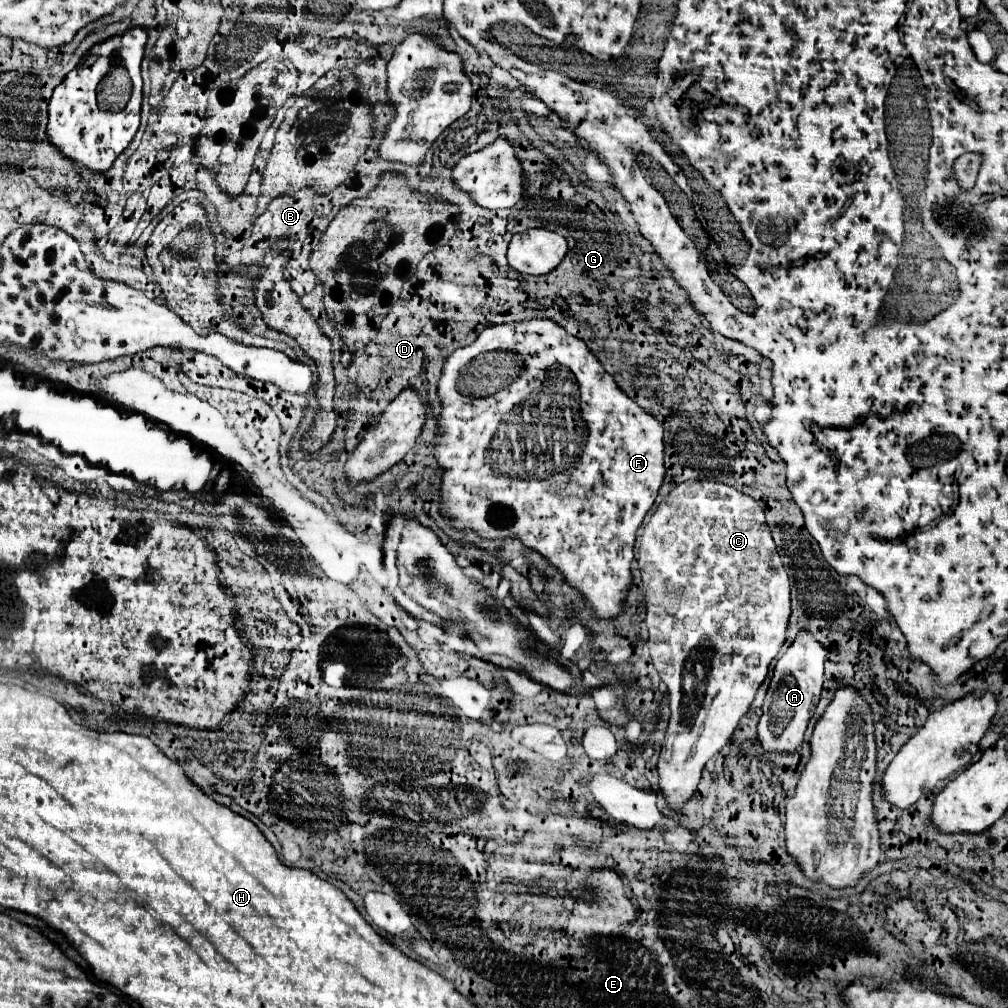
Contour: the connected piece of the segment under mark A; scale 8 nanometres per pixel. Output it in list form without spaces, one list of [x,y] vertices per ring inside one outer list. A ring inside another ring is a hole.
[[[800,630],[796,640],[788,646],[786,654],[776,662],[774,676],[770,680],[764,714],[758,722],[758,740],[770,752],[792,752],[802,744],[808,720],[818,706],[822,682],[824,682],[824,660],[828,648],[822,646],[812,632]]]

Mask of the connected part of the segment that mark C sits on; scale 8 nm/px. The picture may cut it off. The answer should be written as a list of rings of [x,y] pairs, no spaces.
[[[686,480],[682,484],[678,484],[654,510],[654,514],[650,516],[644,534],[642,534],[642,542],[640,542],[640,550],[638,550],[638,568],[642,574],[642,588],[644,588],[644,598],[646,598],[646,626],[650,630],[650,656],[652,662],[660,674],[660,680],[666,684],[668,694],[670,694],[670,722],[668,722],[668,730],[666,730],[666,742],[662,746],[660,752],[660,760],[658,760],[658,772],[660,772],[660,790],[664,792],[664,796],[670,800],[670,806],[674,810],[680,810],[682,804],[692,798],[698,790],[698,780],[702,776],[702,770],[706,766],[706,762],[718,752],[722,750],[732,732],[738,726],[738,720],[746,714],[746,710],[750,708],[758,686],[764,682],[770,662],[774,660],[774,656],[778,654],[780,646],[786,640],[786,624],[790,618],[790,578],[784,570],[782,558],[778,556],[774,538],[772,538],[772,530],[766,522],[766,512],[764,508],[752,498],[746,496],[742,492],[738,492],[732,486],[720,484],[720,482],[706,482],[706,480]]]

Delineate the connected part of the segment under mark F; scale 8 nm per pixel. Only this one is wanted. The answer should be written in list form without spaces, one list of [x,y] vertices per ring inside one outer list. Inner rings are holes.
[[[534,318],[534,320],[530,320],[530,322],[508,322],[508,324],[498,324],[498,326],[490,326],[490,328],[486,328],[486,330],[484,330],[484,332],[480,332],[480,336],[478,336],[478,338],[476,338],[476,340],[474,340],[474,344],[468,344],[468,346],[464,346],[464,348],[458,348],[458,350],[454,350],[454,352],[452,352],[452,356],[450,356],[450,358],[448,358],[448,360],[446,360],[446,364],[444,364],[444,370],[442,370],[442,378],[440,378],[440,382],[438,382],[438,396],[440,396],[440,400],[442,400],[442,414],[440,414],[440,420],[438,420],[438,426],[440,426],[440,436],[438,436],[438,440],[436,440],[436,450],[434,450],[434,456],[436,456],[436,460],[438,460],[438,464],[440,464],[440,466],[442,466],[442,468],[444,468],[444,476],[442,476],[442,508],[440,508],[440,514],[444,514],[444,516],[450,516],[450,518],[452,518],[452,526],[454,526],[454,528],[474,528],[474,530],[476,530],[476,532],[478,532],[478,534],[480,534],[480,536],[482,536],[482,538],[506,538],[506,536],[518,536],[518,538],[520,538],[520,540],[522,540],[522,542],[524,542],[524,546],[528,546],[528,548],[534,548],[534,550],[538,550],[538,552],[540,552],[540,554],[544,554],[544,556],[546,556],[546,558],[548,558],[548,560],[550,560],[550,562],[552,562],[552,564],[554,564],[554,566],[556,566],[556,568],[558,568],[558,570],[560,570],[560,572],[562,572],[562,574],[564,574],[564,578],[566,578],[566,580],[568,580],[568,582],[570,582],[570,584],[572,584],[572,586],[574,586],[574,588],[578,588],[578,590],[580,590],[580,592],[582,592],[582,594],[584,594],[584,596],[586,596],[586,600],[588,600],[588,604],[590,604],[590,606],[592,606],[592,608],[594,608],[594,610],[596,610],[596,614],[598,614],[598,616],[600,616],[600,618],[612,618],[612,616],[616,616],[616,614],[618,614],[618,612],[620,612],[620,604],[622,604],[622,600],[624,600],[624,598],[626,598],[626,592],[628,592],[628,588],[630,588],[630,584],[632,584],[632,574],[630,574],[630,562],[632,562],[632,558],[634,558],[634,554],[632,554],[632,548],[634,548],[634,538],[636,538],[636,530],[638,530],[638,526],[640,526],[640,524],[642,524],[642,520],[644,520],[644,516],[646,516],[646,514],[648,514],[648,510],[650,510],[650,508],[652,508],[652,504],[654,504],[654,500],[656,500],[656,494],[658,494],[658,488],[660,488],[660,484],[662,484],[662,480],[664,480],[664,444],[662,444],[662,426],[660,426],[660,424],[658,424],[658,420],[656,420],[656,418],[654,418],[654,416],[650,416],[650,414],[648,414],[648,412],[644,412],[644,410],[642,410],[642,408],[640,408],[640,406],[638,406],[638,404],[634,404],[634,400],[632,400],[632,398],[628,398],[628,394],[626,394],[626,392],[624,392],[624,390],[622,390],[622,388],[620,388],[620,386],[618,386],[618,384],[616,384],[616,382],[614,382],[614,378],[612,378],[612,376],[610,376],[610,374],[608,374],[608,372],[606,372],[606,370],[604,370],[604,366],[602,366],[602,364],[600,364],[600,360],[598,360],[598,358],[596,358],[596,356],[594,356],[594,354],[592,354],[592,352],[590,352],[590,348],[588,348],[588,346],[586,346],[586,344],[584,344],[584,340],[580,340],[580,338],[576,338],[576,336],[572,336],[572,334],[568,334],[568,332],[566,332],[566,330],[564,330],[564,328],[562,328],[562,326],[560,326],[560,324],[556,324],[556,322],[554,322],[554,320],[548,320],[548,318],[544,318],[544,320],[538,320],[538,318]],[[518,362],[520,362],[520,364],[522,364],[522,366],[524,366],[524,368],[526,368],[526,372],[520,372],[520,370],[518,370]],[[556,464],[560,464],[560,466],[570,466],[570,468],[568,468],[568,470],[562,470],[562,472],[556,472],[556,474],[550,474],[550,476],[548,476],[548,478],[538,478],[538,474],[532,474],[532,472],[530,472],[530,470],[528,470],[528,468],[530,468],[530,466],[556,466]]]

